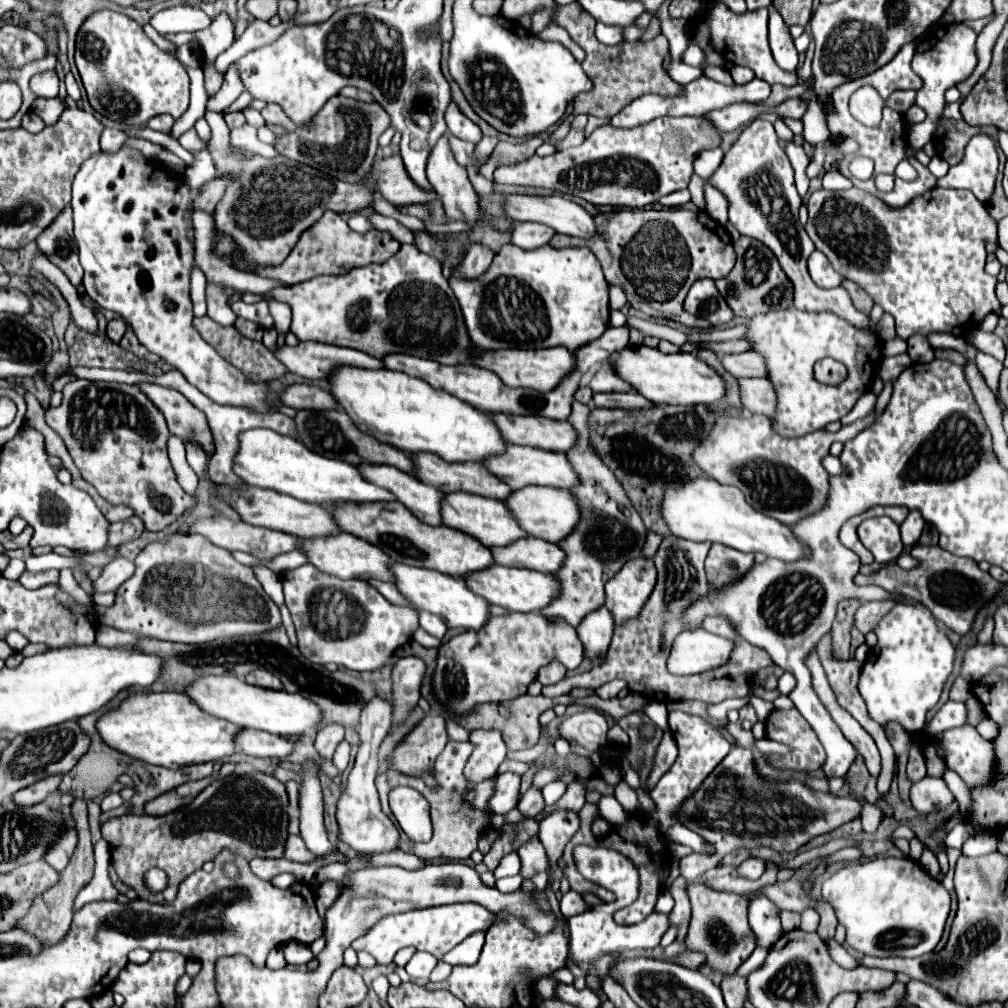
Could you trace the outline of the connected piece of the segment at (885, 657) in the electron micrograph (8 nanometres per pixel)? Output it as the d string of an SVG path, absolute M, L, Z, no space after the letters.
M919 602L897 604L889 614L881 618L881 622L875 628L875 634L877 634L877 644L869 650L871 658L867 656L859 678L859 692L867 702L867 710L871 718L883 726L889 722L897 722L909 732L919 732L925 726L927 710L939 702L943 686L953 670L955 648L947 638L947 634L937 626L933 614Z

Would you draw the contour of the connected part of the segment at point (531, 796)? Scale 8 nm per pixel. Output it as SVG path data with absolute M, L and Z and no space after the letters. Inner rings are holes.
M529 788L523 798L519 800L519 812L525 816L525 818L535 818L541 810L543 810L545 802L543 802L543 796L541 796L541 790L539 788Z

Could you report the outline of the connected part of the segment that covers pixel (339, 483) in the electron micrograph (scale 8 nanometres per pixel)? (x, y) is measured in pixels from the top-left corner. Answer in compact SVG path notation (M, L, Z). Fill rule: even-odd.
M253 428L245 430L239 436L239 450L233 462L235 474L259 488L271 488L281 494L289 494L303 502L315 504L335 504L335 502L377 502L377 500L395 500L391 492L385 488L377 488L361 478L355 466L345 464L341 460L331 460L319 456L305 448L299 440L291 436L281 436L279 432L267 428Z

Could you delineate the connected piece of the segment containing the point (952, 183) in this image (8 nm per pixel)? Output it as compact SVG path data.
M979 134L967 144L963 160L951 166L949 172L937 180L937 186L967 188L977 196L977 200L987 202L995 188L997 166L999 160L995 152L995 142L989 136Z

